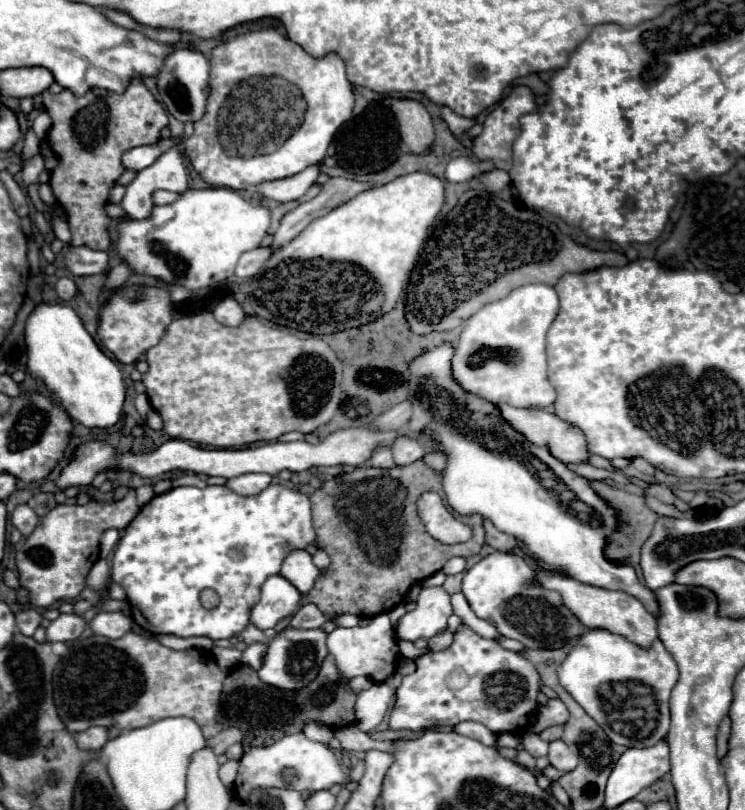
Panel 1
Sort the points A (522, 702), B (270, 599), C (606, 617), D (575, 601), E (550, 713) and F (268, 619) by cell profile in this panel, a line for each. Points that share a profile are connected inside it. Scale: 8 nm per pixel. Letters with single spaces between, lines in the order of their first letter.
A
B F
C D
E

